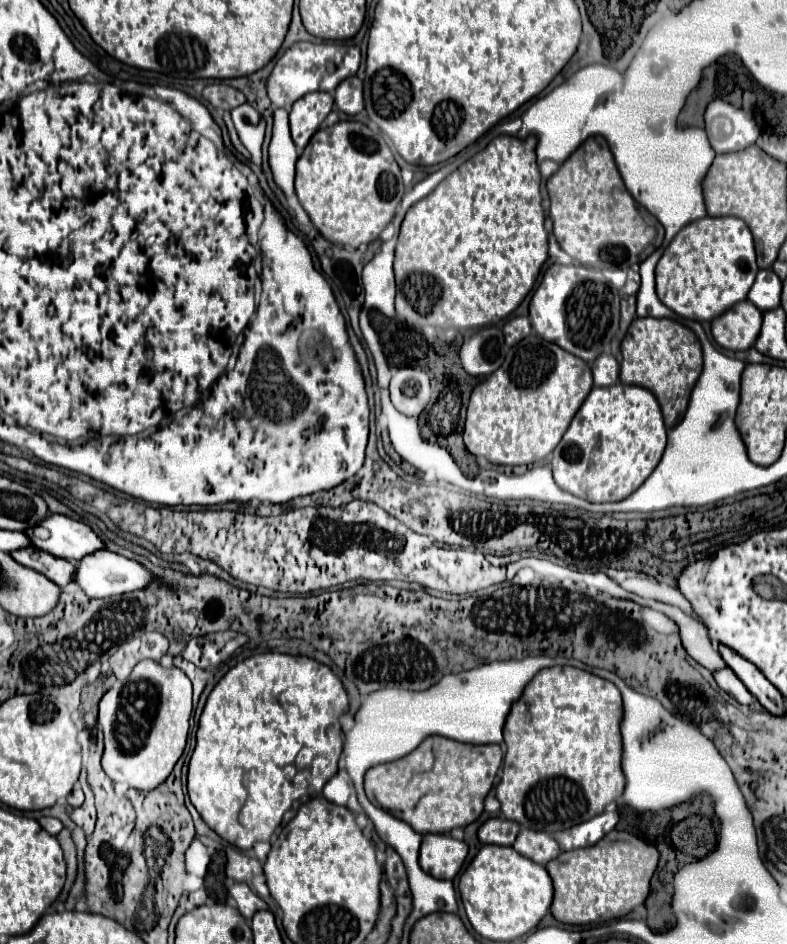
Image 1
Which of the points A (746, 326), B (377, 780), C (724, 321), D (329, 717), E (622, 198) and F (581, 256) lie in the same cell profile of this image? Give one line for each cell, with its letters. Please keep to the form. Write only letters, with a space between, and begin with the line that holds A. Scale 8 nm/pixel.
A C
B
D
E F

